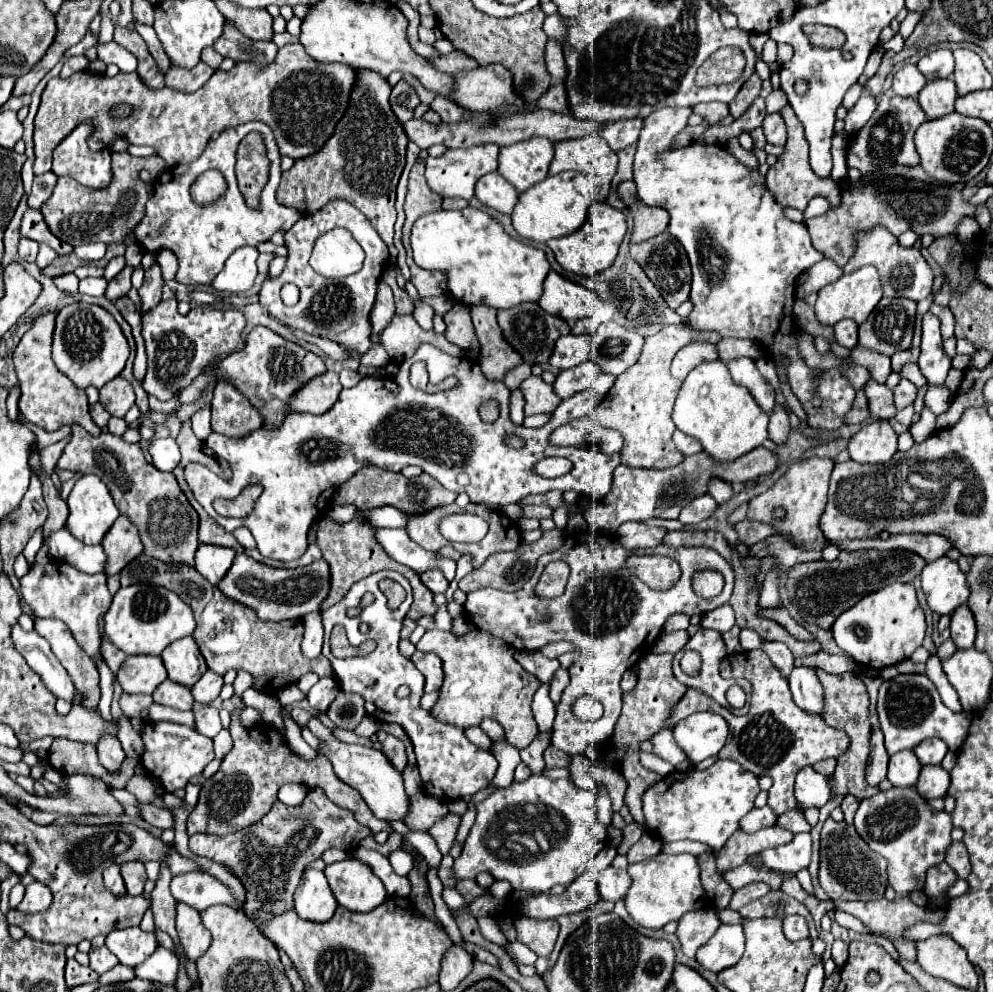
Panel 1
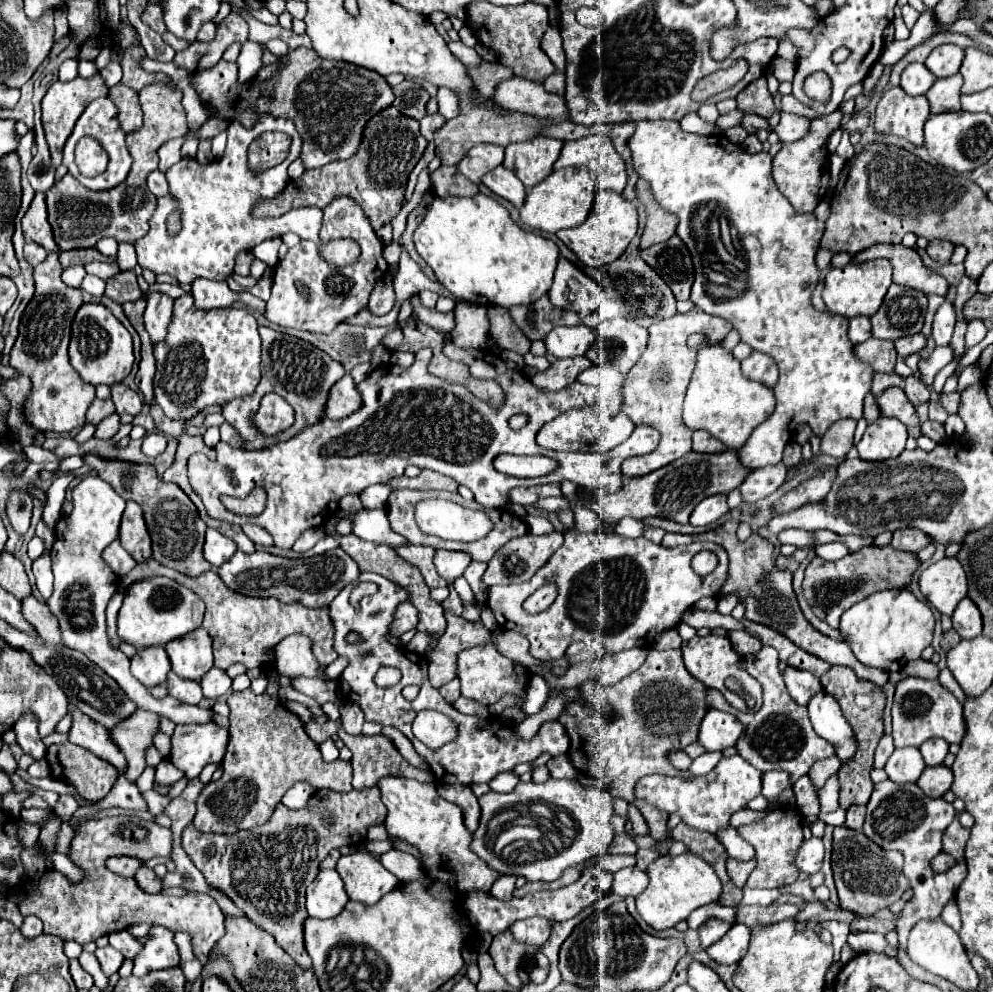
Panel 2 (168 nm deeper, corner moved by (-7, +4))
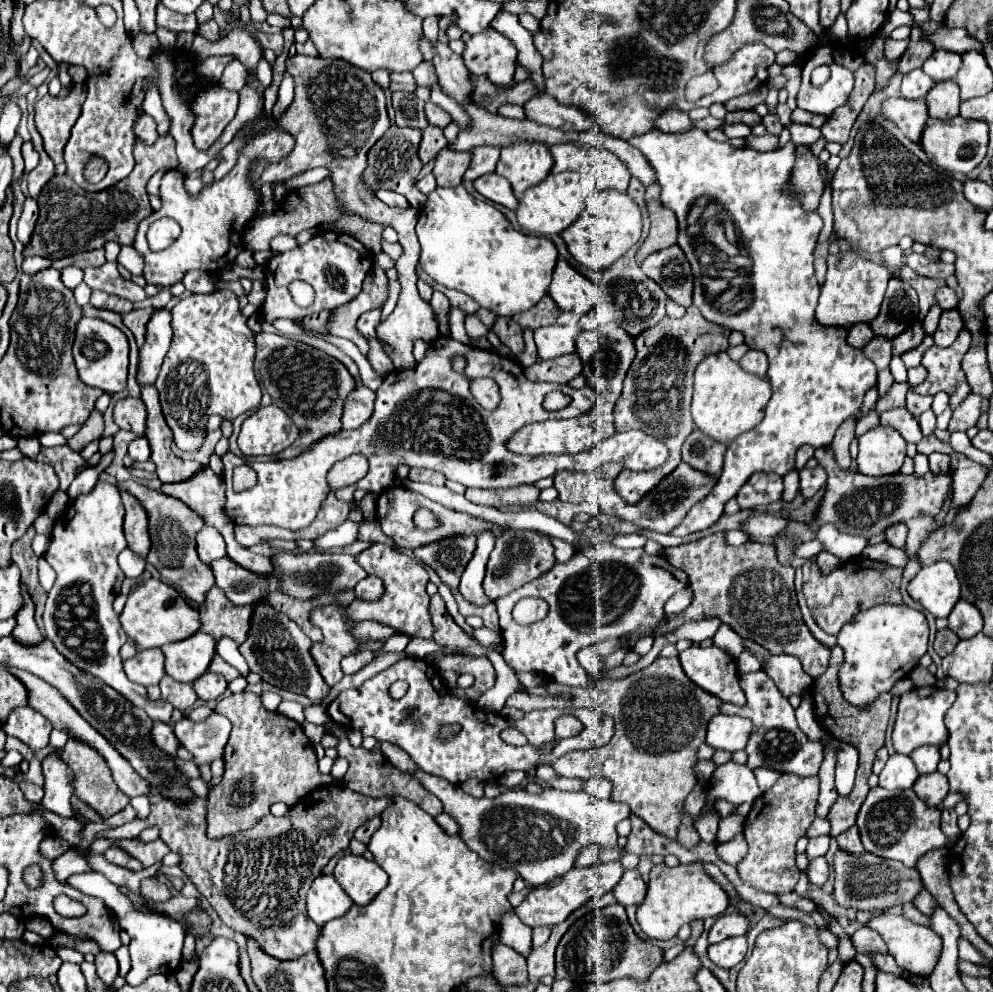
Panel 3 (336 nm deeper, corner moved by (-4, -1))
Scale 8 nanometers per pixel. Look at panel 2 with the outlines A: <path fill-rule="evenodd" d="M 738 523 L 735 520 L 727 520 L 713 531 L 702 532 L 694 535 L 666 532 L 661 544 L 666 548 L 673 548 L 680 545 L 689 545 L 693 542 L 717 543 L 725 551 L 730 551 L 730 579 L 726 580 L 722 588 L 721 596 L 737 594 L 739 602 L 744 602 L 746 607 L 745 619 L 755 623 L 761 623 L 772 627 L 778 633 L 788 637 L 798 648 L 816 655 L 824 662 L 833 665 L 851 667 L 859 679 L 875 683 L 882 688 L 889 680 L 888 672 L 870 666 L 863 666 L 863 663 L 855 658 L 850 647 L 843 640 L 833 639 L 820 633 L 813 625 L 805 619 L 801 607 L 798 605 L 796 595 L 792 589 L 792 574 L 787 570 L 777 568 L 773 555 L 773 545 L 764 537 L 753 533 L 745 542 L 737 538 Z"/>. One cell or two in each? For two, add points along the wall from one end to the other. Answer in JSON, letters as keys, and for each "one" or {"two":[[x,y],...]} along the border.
{"A":"one"}

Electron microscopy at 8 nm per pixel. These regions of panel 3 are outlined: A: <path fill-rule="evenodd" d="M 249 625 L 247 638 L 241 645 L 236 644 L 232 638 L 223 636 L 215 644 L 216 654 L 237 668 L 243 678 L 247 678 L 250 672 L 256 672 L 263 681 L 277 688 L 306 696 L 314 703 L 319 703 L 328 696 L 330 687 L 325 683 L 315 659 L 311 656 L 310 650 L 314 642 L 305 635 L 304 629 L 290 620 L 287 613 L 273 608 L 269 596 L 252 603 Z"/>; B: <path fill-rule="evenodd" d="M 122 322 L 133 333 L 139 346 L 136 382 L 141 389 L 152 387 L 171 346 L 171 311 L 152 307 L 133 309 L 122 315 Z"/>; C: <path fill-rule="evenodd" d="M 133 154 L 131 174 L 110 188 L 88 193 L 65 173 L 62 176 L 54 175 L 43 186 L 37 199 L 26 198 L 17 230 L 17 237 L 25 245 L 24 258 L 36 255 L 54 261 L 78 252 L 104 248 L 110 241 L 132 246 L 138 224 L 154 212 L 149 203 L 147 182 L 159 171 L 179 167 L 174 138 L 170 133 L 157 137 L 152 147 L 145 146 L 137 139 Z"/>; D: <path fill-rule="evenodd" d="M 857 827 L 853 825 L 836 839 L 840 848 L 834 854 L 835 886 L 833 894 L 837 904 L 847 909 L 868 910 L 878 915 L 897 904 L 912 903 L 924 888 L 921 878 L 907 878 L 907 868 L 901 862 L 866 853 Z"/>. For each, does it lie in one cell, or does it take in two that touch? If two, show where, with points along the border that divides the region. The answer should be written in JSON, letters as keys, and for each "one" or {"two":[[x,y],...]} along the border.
{"A":{"two":[[239,645],[238,651],[250,671]]},"B":{"two":[[156,310],[146,323],[145,338],[140,347]]},"C":{"two":[[36,199],[38,213],[34,227],[25,245]]},"D":{"two":[[839,850],[846,851],[849,854],[866,853]]}}

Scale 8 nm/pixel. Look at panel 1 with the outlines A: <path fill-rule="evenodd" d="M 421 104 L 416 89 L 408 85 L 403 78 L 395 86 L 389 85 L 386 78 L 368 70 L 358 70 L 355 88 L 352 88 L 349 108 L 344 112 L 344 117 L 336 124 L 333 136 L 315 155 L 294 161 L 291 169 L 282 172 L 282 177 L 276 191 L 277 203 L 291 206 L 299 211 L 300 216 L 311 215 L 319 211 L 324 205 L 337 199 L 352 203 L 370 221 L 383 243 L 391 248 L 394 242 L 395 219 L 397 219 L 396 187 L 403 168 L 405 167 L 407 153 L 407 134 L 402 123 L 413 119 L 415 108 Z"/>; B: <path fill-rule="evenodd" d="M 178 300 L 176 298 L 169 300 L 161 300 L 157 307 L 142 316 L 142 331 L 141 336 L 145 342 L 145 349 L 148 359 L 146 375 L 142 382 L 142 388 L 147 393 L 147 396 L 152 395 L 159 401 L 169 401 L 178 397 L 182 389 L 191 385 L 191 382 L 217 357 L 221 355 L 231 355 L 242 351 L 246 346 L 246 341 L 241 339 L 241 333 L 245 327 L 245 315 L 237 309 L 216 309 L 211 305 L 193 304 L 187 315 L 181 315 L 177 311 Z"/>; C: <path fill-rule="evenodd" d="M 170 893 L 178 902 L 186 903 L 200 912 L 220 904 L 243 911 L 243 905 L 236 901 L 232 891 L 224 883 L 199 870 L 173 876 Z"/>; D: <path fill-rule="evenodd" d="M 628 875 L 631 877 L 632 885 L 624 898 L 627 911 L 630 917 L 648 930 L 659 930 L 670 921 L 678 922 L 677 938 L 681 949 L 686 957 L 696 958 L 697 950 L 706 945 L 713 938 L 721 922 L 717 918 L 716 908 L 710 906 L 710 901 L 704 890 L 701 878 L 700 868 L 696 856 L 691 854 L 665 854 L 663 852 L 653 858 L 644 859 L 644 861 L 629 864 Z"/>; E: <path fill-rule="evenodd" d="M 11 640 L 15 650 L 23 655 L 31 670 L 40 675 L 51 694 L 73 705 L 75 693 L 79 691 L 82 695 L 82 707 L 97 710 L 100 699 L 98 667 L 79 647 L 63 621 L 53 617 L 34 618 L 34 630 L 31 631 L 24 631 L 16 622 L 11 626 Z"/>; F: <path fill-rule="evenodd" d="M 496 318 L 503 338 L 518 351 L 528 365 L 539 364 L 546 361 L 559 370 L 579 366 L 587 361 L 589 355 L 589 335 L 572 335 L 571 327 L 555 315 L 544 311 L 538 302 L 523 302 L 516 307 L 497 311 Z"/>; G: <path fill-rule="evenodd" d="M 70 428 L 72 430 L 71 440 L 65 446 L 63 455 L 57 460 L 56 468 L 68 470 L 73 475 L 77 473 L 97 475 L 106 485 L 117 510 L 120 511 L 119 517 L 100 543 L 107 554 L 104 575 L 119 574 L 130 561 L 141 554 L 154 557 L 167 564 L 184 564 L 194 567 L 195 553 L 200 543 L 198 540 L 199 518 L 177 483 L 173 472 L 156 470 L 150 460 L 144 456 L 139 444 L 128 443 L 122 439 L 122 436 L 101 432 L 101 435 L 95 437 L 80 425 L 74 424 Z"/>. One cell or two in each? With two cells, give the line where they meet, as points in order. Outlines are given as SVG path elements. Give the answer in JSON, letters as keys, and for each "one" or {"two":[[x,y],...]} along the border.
{"A":{"two":[[392,86],[388,101],[390,109],[401,124]]},"B":"one","C":"one","D":{"two":[[709,906],[688,911],[678,922]]},"E":{"two":[[34,629],[46,640],[50,650],[70,677],[76,690]]},"F":{"two":[[570,334],[562,335],[554,343],[552,353],[548,358],[549,361]]},"G":{"two":[[120,515],[126,516],[136,528],[144,553]]}}

